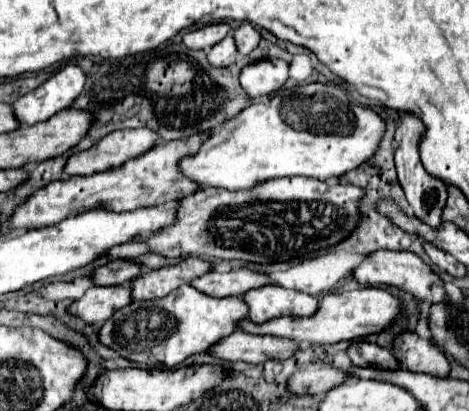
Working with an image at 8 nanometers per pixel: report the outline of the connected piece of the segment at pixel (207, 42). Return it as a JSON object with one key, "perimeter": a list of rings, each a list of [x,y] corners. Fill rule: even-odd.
{"perimeter":[[[219,23],[219,25],[205,25],[197,31],[189,31],[187,35],[183,35],[183,43],[189,49],[203,49],[209,51],[215,43],[219,43],[227,33],[229,33],[229,25]]]}

